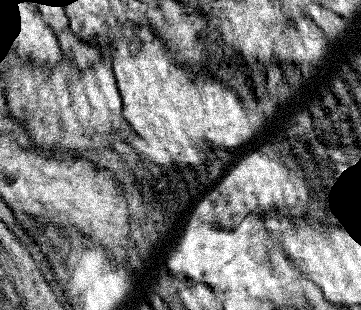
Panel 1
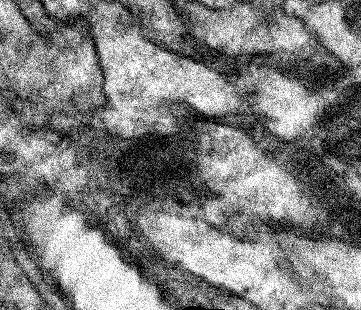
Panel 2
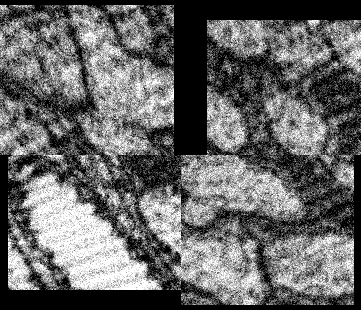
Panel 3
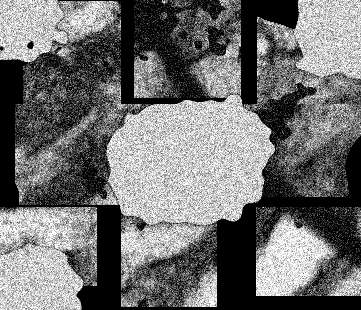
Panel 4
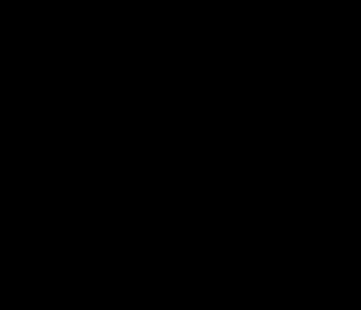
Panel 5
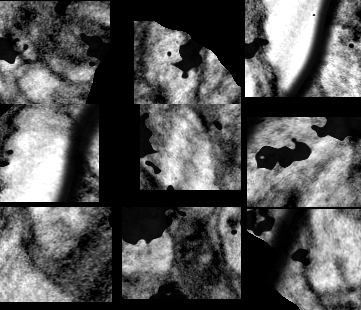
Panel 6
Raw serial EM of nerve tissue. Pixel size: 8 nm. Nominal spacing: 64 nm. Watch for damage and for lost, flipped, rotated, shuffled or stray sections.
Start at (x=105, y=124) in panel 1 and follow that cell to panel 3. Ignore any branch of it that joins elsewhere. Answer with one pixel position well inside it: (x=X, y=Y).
(x=46, y=57)

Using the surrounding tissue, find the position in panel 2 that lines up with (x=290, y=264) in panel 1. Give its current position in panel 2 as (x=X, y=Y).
(x=317, y=279)

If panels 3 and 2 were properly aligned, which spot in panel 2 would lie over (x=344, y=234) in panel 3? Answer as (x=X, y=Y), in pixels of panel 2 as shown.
(x=347, y=239)

